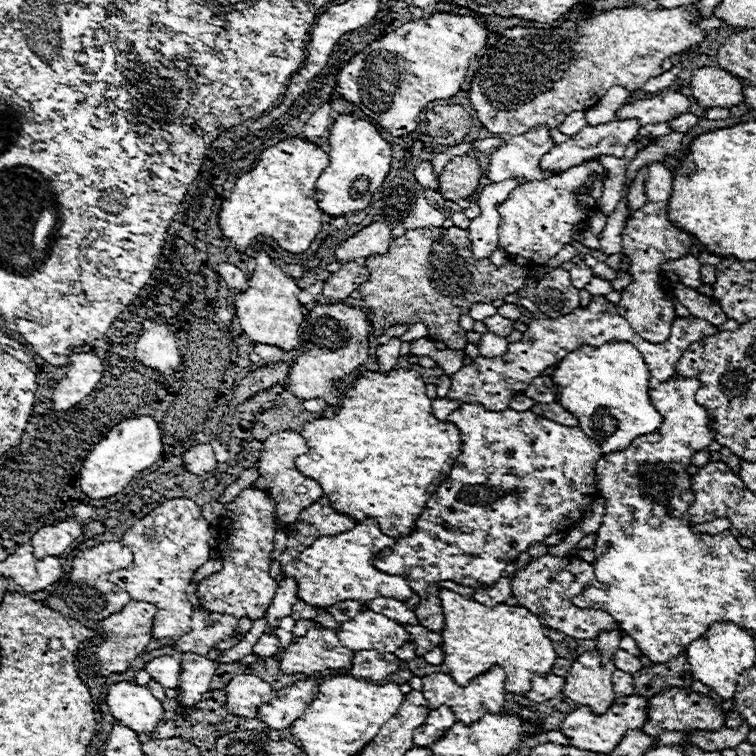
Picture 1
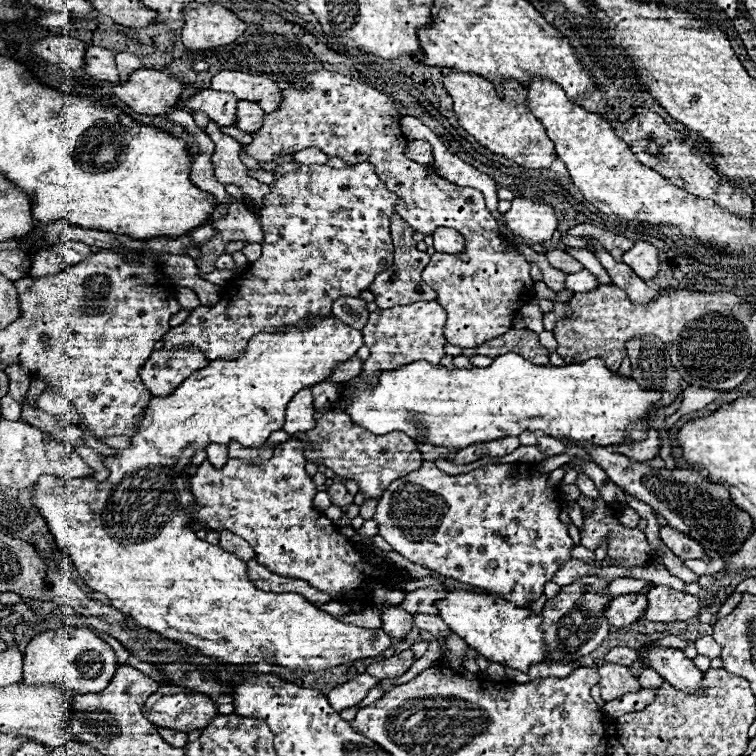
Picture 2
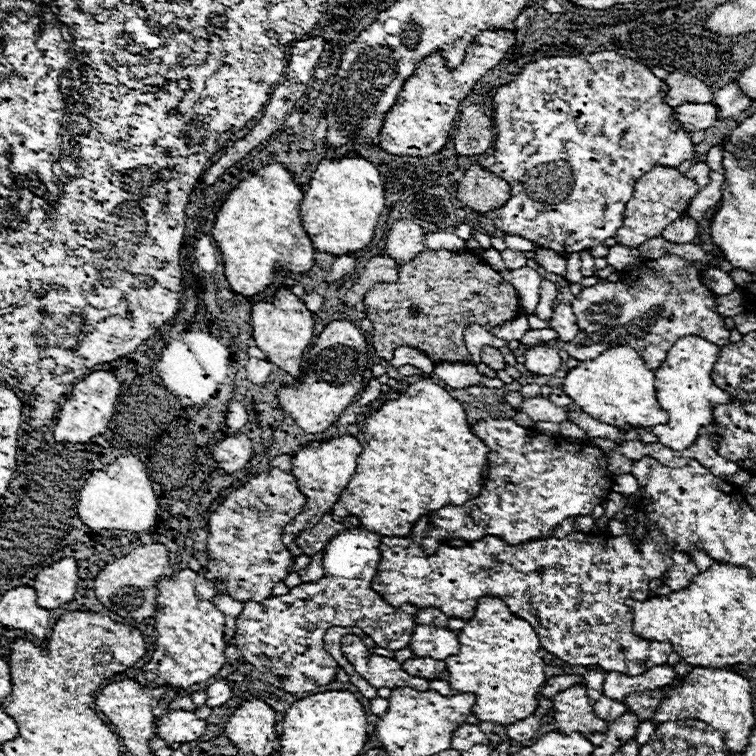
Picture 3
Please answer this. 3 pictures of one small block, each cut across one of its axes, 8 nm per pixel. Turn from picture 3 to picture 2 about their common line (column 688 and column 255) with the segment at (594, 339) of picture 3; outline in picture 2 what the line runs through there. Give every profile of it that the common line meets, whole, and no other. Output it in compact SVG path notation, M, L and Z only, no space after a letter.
M284 162L274 172L274 182L270 182L272 192L264 196L264 208L260 210L260 222L264 228L262 256L248 266L240 278L232 278L222 288L222 298L212 308L196 308L190 312L186 322L178 328L170 328L164 336L164 348L172 350L176 346L196 346L208 360L216 358L238 358L244 352L246 342L262 330L272 330L280 326L302 326L302 320L328 316L334 300L342 296L358 296L366 290L374 276L392 266L394 244L390 238L390 216L394 212L396 194L392 194L384 182L374 172L368 162L332 168L328 178L334 186L326 188L326 164L304 166L296 162Z

